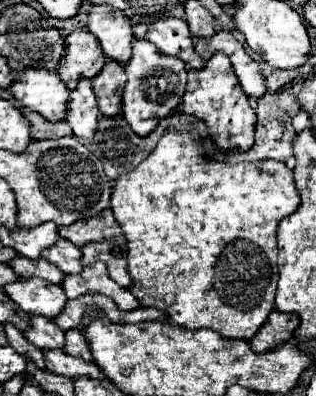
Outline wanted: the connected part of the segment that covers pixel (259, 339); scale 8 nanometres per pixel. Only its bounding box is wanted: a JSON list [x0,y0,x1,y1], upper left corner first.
[250,311,300,353]

